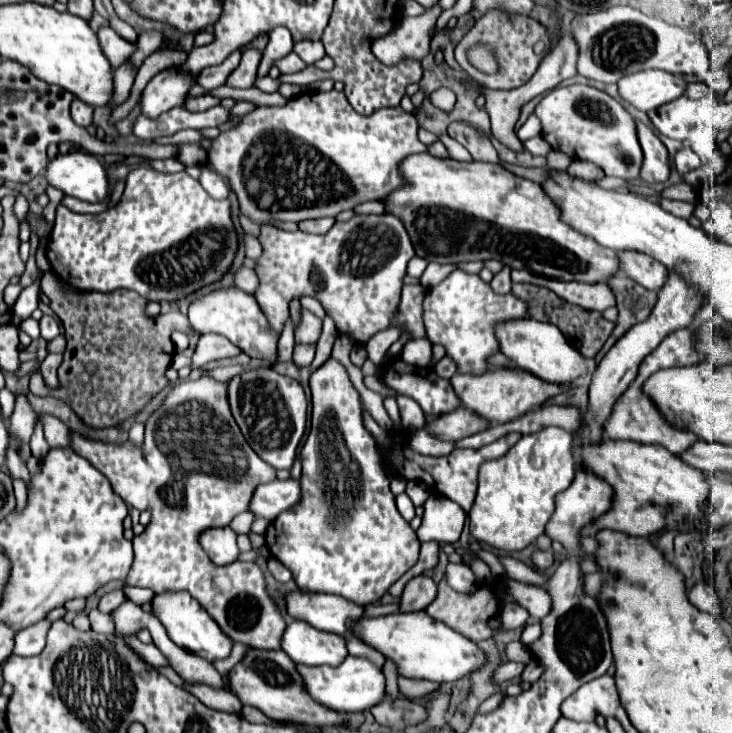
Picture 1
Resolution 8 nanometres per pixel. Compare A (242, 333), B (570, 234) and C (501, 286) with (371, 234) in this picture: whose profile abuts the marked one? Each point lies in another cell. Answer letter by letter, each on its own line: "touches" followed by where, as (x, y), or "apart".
A: touches (265, 314)
B: touches (405, 229)
C: apart

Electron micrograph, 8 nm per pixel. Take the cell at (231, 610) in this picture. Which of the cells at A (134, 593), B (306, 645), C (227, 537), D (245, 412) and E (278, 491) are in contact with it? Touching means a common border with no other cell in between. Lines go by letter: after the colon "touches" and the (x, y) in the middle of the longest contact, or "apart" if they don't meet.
A: touches (141, 587)
B: touches (280, 636)
C: touches (207, 553)
D: touches (243, 434)
E: touches (256, 489)

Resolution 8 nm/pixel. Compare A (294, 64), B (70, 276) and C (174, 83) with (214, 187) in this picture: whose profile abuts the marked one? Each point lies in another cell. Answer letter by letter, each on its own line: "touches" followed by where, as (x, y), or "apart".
A: apart
B: touches (208, 193)
C: apart

